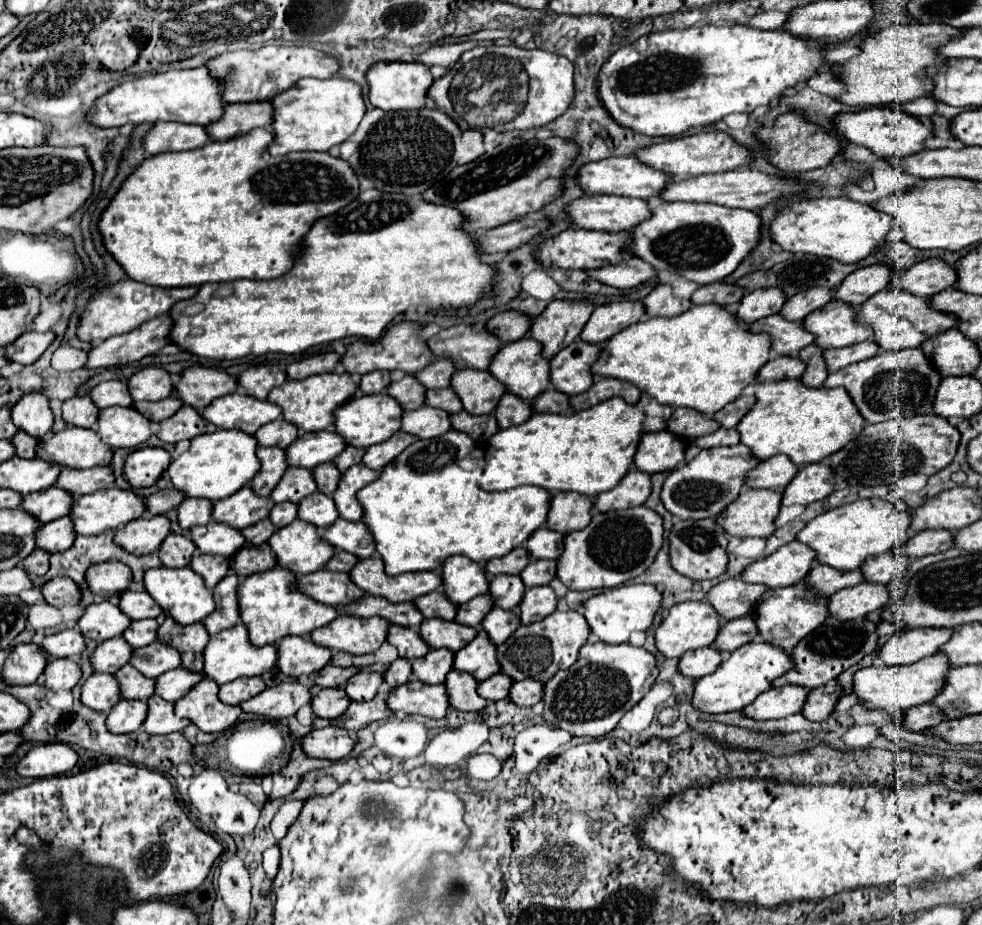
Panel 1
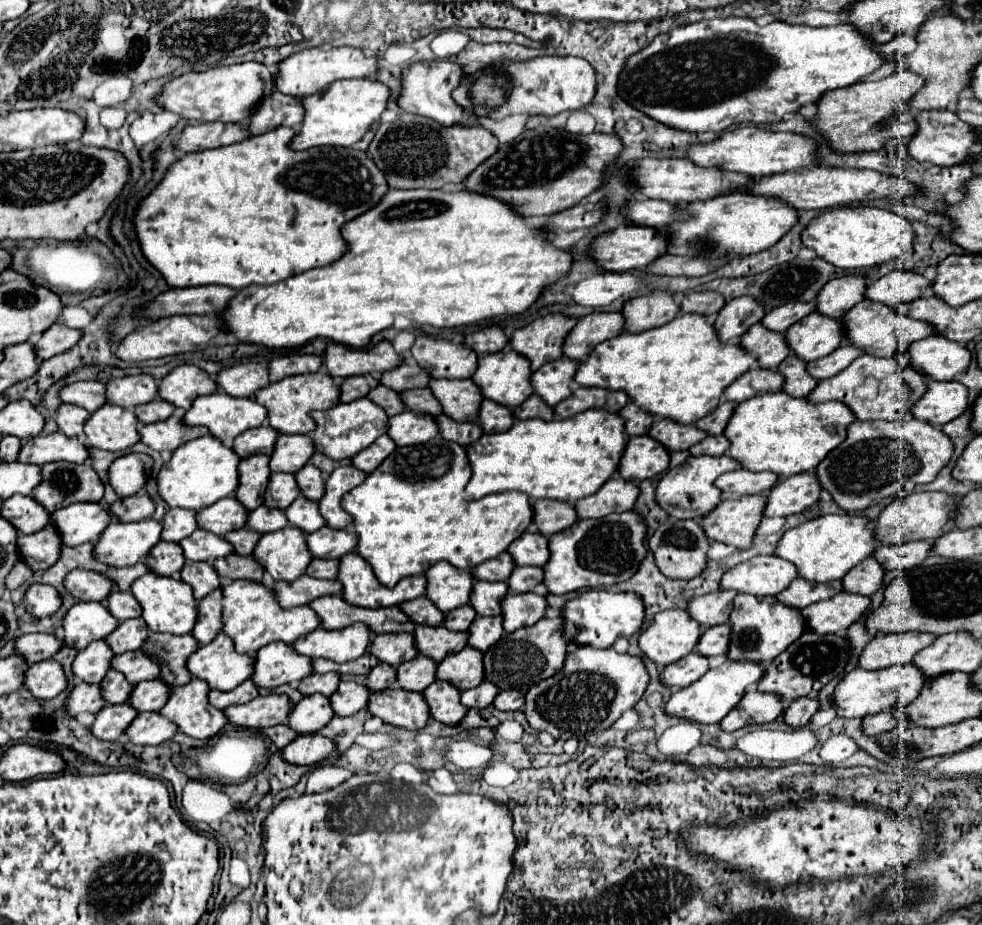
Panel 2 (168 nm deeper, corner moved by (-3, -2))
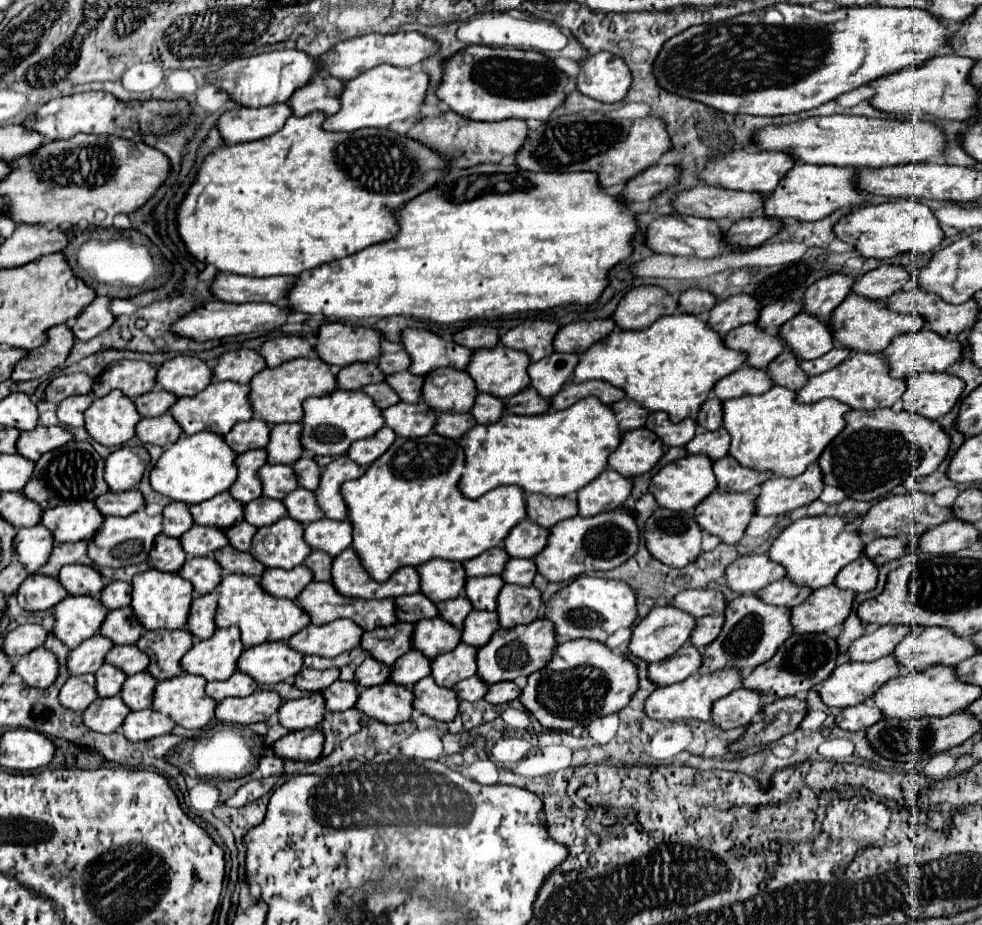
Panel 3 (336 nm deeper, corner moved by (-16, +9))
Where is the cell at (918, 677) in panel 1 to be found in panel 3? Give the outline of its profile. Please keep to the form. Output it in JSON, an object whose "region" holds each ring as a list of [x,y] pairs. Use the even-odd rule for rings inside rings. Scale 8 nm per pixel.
{"region":[[[884,656],[874,662],[840,664],[820,688],[820,698],[830,708],[848,708],[872,698],[872,692],[900,676],[900,664],[894,656]]]}

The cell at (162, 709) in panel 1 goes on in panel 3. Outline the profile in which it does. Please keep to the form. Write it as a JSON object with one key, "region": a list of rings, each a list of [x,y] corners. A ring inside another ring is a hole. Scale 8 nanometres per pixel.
{"region":[[[152,708],[140,710],[140,712],[130,712],[124,720],[124,736],[128,740],[140,742],[140,740],[150,740],[156,736],[170,734],[174,730],[176,722],[170,716],[164,716]]]}

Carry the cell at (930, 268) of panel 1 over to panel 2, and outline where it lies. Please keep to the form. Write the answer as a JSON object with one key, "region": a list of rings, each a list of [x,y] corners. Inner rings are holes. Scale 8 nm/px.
{"region":[[[891,271],[889,275],[877,279],[865,289],[865,297],[869,301],[883,303],[887,307],[897,307],[899,303],[915,301],[929,291],[931,281],[913,273],[913,271]]]}

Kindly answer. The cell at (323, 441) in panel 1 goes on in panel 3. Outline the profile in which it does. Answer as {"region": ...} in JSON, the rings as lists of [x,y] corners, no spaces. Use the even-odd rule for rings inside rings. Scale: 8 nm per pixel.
{"region":[[[274,424],[266,446],[268,464],[294,464],[304,448],[300,448],[300,424]]]}

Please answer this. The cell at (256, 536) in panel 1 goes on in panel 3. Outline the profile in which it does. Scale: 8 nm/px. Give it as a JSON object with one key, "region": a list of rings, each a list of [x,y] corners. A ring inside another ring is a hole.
{"region":[[[238,522],[238,524],[234,524],[232,528],[226,530],[226,536],[228,536],[230,544],[232,544],[236,550],[250,550],[252,538],[254,538],[256,532],[258,532],[256,526],[252,526],[252,524],[248,524],[248,522]]]}

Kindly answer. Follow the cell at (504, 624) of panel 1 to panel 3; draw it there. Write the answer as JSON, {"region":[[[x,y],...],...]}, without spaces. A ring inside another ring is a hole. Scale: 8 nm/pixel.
{"region":[[[472,610],[464,622],[462,642],[482,648],[482,644],[492,638],[492,632],[496,632],[496,628],[500,628],[498,612]]]}

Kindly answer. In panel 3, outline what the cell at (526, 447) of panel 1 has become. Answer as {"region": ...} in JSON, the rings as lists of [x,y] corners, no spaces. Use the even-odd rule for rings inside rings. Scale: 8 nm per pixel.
{"region":[[[594,396],[582,398],[566,410],[540,416],[504,414],[500,422],[476,426],[462,436],[466,452],[466,470],[460,490],[468,498],[480,498],[486,492],[516,484],[526,492],[546,496],[570,496],[596,480],[608,468],[608,456],[620,446],[622,428],[616,412]]]}

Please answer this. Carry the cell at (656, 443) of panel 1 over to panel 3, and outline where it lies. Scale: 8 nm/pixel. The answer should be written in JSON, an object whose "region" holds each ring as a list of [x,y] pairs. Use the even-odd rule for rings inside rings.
{"region":[[[648,428],[628,430],[622,434],[620,446],[610,454],[608,464],[622,476],[634,478],[650,472],[664,456],[664,444],[656,440],[654,432]]]}

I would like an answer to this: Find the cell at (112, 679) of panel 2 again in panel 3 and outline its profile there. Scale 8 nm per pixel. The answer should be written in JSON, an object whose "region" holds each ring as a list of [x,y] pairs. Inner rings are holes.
{"region":[[[104,664],[98,672],[96,672],[96,692],[100,698],[106,696],[116,696],[124,684],[124,672],[120,672],[120,668],[112,668],[112,664]]]}

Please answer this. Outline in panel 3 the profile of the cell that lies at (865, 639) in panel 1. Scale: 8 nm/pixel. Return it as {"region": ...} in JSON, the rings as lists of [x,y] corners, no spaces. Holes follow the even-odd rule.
{"region":[[[804,634],[804,636],[792,636],[788,638],[778,652],[772,656],[772,660],[756,666],[752,672],[748,672],[742,680],[744,688],[756,690],[764,696],[798,696],[802,692],[808,692],[816,684],[824,682],[836,668],[836,658],[840,656],[838,644],[828,634]]]}

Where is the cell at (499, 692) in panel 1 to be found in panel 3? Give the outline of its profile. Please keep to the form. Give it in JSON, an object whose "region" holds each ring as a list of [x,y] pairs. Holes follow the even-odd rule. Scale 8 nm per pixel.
{"region":[[[472,676],[468,680],[462,680],[454,686],[456,694],[460,700],[468,700],[468,702],[478,702],[486,696],[488,692],[488,684],[484,684],[484,680],[480,680],[480,676]]]}

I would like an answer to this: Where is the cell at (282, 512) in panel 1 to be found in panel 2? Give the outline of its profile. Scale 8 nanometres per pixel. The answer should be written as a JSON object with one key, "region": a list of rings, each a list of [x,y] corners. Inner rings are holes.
{"region":[[[261,505],[249,513],[245,527],[259,531],[263,535],[263,533],[271,533],[271,531],[287,527],[287,517],[281,509],[271,509],[267,505]]]}

